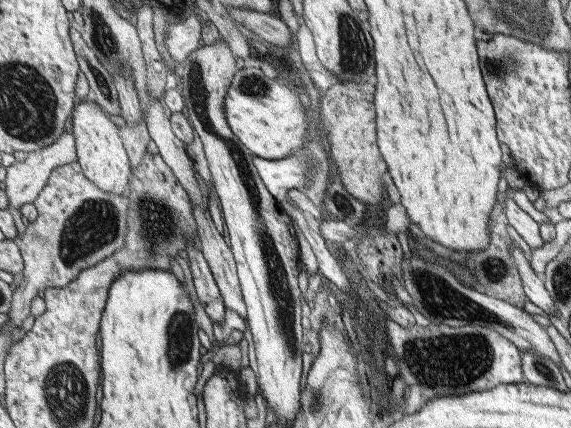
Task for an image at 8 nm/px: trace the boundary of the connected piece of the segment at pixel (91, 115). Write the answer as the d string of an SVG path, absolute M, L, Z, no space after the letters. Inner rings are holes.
M91 98L81 104L77 104L72 117L71 126L77 137L79 149L79 162L83 165L86 175L94 180L102 189L122 195L127 194L126 183L131 174L131 165L128 161L123 129L112 121L102 105Z

